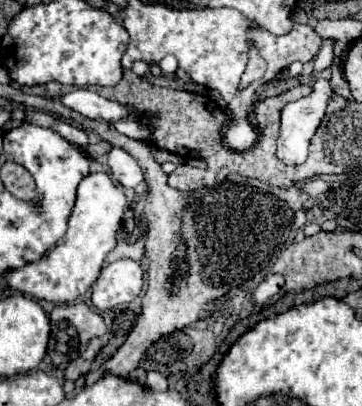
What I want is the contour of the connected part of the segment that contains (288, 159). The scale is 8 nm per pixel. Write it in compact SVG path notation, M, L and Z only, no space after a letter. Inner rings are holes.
M317 79L311 95L287 103L281 111L281 135L277 139L277 159L285 165L303 165L307 161L309 141L325 111L325 103L333 95L329 81Z

